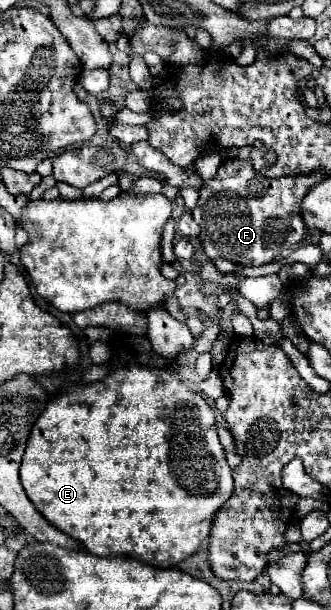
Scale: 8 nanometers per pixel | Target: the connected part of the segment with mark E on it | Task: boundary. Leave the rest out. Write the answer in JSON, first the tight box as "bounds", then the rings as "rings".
{"bounds":[20,362,232,568],"rings":[[[132,362],[126,366],[112,364],[108,374],[104,376],[104,380],[86,384],[86,386],[84,384],[64,384],[62,392],[48,400],[48,408],[40,414],[40,418],[36,420],[36,424],[30,432],[26,452],[22,458],[20,480],[22,480],[22,486],[28,494],[28,498],[36,506],[36,510],[40,514],[44,514],[46,520],[50,524],[54,524],[58,530],[62,530],[64,534],[82,542],[90,554],[106,556],[106,558],[108,556],[128,556],[128,558],[146,562],[154,568],[158,568],[158,566],[174,568],[182,560],[186,560],[188,556],[192,556],[200,550],[200,542],[204,542],[208,538],[208,532],[212,528],[212,516],[216,516],[216,508],[220,508],[220,504],[224,504],[224,500],[228,500],[228,496],[232,496],[232,470],[226,462],[224,448],[218,440],[216,424],[218,422],[216,422],[214,408],[206,402],[206,398],[202,394],[186,388],[186,384],[180,380],[178,370],[174,366],[148,368],[138,362]]]}

